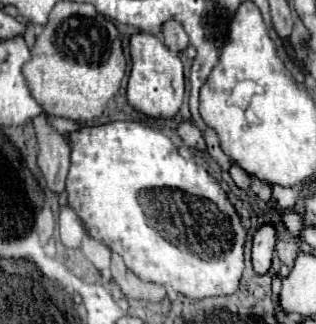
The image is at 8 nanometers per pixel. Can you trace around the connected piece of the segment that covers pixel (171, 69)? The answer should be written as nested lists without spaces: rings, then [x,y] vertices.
[[[135,33],[129,39],[131,75],[127,83],[127,101],[137,111],[151,117],[173,117],[185,97],[185,75],[179,55],[171,53],[165,43],[151,33]]]

